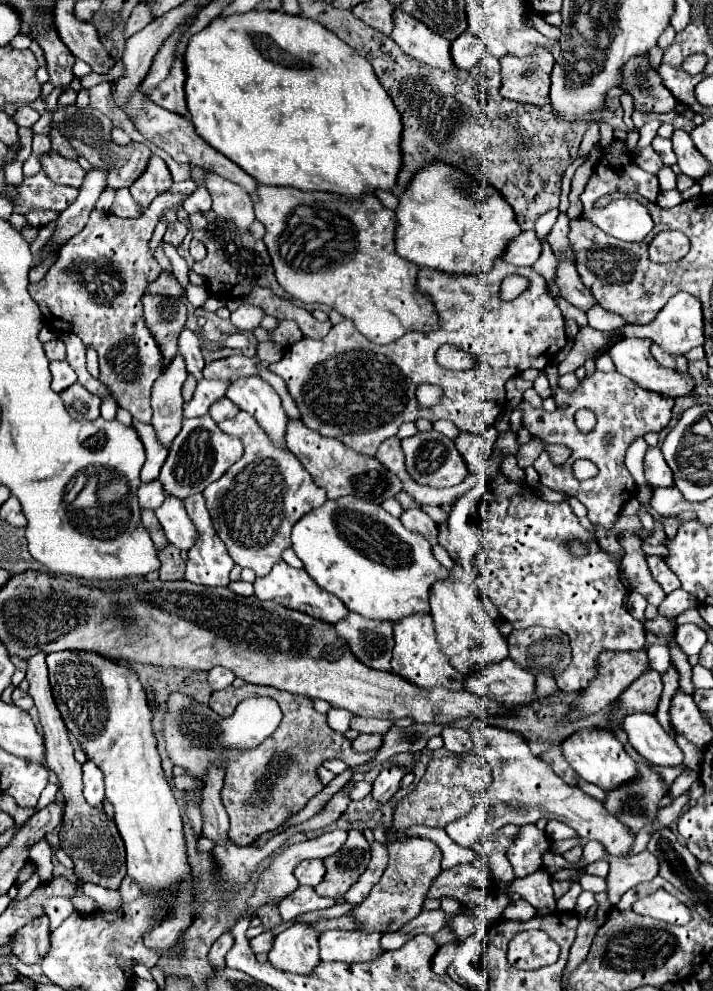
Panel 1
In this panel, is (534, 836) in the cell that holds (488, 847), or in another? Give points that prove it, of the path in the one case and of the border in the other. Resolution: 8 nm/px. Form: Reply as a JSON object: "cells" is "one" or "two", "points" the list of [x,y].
{"cells":"two","points":[[517,879],[513,866],[509,863],[505,853],[507,847],[512,844],[513,839],[518,835],[519,827]]}

